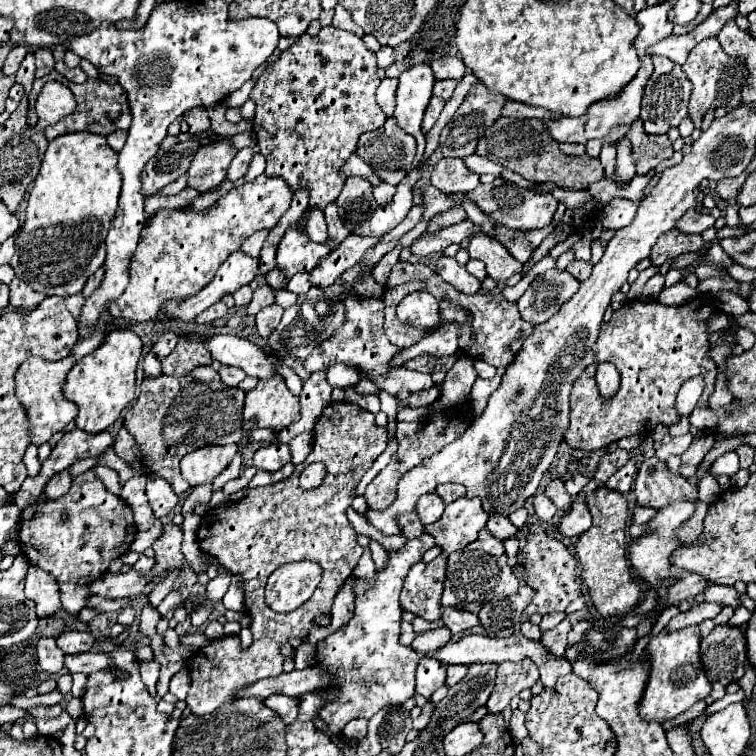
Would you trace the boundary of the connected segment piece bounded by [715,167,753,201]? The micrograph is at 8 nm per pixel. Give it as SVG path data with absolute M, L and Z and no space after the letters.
M749 167L745 173L741 173L739 177L727 177L727 179L721 179L721 181L717 181L717 193L719 193L719 197L721 199L725 199L725 201L731 201L731 199L735 199L735 193L737 193L737 189L743 185L743 181L747 179L747 175L749 173L753 173L753 167Z

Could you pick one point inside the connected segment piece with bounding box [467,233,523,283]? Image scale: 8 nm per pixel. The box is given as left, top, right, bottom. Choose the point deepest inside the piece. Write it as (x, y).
(500, 265)

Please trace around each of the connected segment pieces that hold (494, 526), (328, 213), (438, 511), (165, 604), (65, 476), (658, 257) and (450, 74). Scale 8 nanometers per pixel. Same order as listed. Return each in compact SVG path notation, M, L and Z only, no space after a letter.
M489 515L489 521L487 521L485 529L499 541L507 541L511 537L517 537L517 533L519 533L519 529L513 527L511 521L503 515Z
M335 203L325 207L325 221L327 221L327 227L329 227L329 237L333 241L341 243L349 235L349 229L343 225L343 221L337 215L337 205Z
M427 493L427 495L419 497L419 501L415 505L415 513L421 519L421 523L425 523L425 525L439 521L443 515L443 509L445 509L445 503L435 493Z
M171 591L171 593L161 601L161 605L157 607L157 611L165 617L165 615L175 607L175 603L179 603L179 605L181 605L181 601L183 601L183 599L181 599L181 595L177 595L177 591Z
M65 469L63 473L55 475L55 477L47 483L45 495L47 495L47 499L59 499L59 497L63 497L63 495L69 491L69 487L71 487L71 471Z
M671 231L657 241L655 249L651 251L651 263L661 267L667 259L689 253L689 251L699 251L705 245L707 243L701 239L701 235L685 235L679 231Z
M443 57L431 63L433 73L437 79L457 79L461 81L465 75L465 65L461 59L457 57Z

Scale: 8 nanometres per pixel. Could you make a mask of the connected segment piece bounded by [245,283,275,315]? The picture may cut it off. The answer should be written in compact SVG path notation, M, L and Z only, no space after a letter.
M261 283L261 285L255 289L253 299L251 299L251 303L247 305L245 313L247 313L247 315L257 315L263 307L267 307L267 305L271 305L271 303L275 303L275 289L273 289L271 285L267 285L267 283Z

